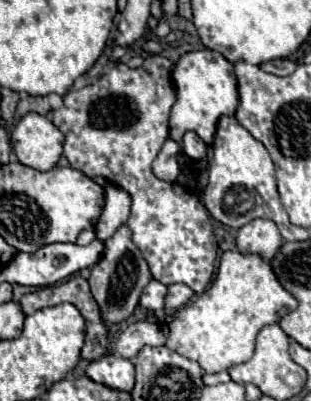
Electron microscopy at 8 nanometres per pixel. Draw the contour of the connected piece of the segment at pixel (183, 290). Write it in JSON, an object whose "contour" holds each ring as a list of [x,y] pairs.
{"contour":[[[171,284],[167,290],[167,296],[165,296],[165,308],[171,308],[171,310],[181,308],[193,298],[193,294],[195,292],[185,284]]]}

